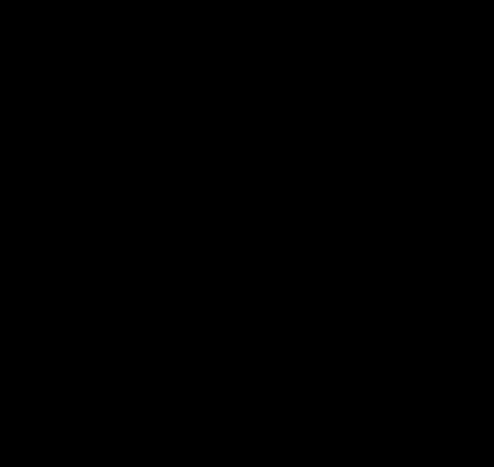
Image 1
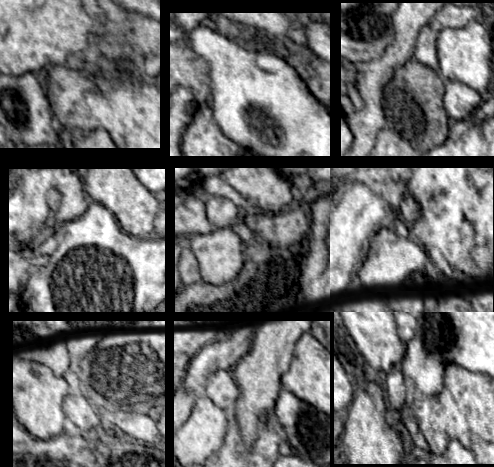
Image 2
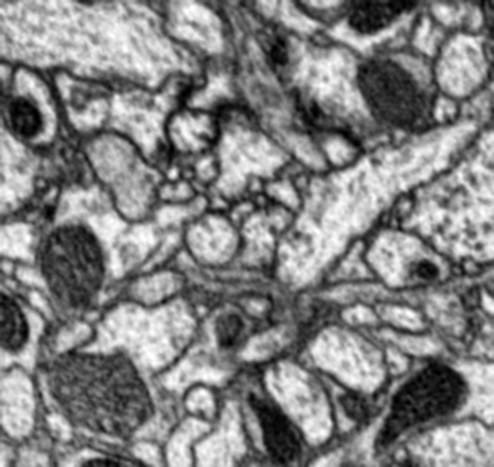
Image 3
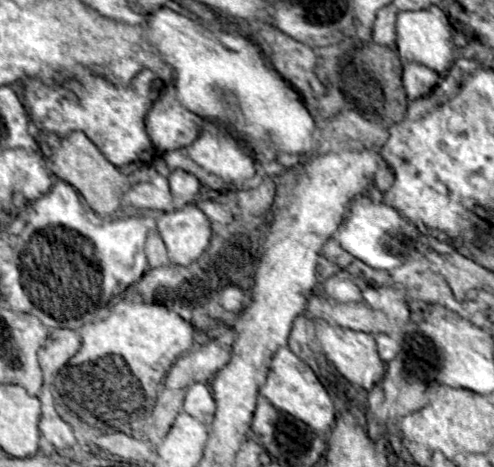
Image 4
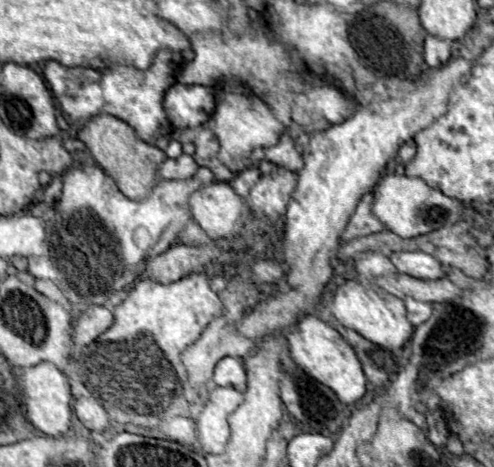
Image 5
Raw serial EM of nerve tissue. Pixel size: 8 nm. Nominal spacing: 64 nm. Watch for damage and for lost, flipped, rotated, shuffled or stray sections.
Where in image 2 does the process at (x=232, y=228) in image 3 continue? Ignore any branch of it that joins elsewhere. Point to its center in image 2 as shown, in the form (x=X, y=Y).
(x=219, y=252)

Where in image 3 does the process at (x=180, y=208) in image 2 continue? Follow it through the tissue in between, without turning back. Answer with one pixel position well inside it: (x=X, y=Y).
(x=182, y=191)

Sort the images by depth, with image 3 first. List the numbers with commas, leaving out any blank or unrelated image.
3, 5, 4, 2

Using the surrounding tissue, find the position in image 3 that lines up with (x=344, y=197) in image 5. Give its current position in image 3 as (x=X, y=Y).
(x=335, y=241)

